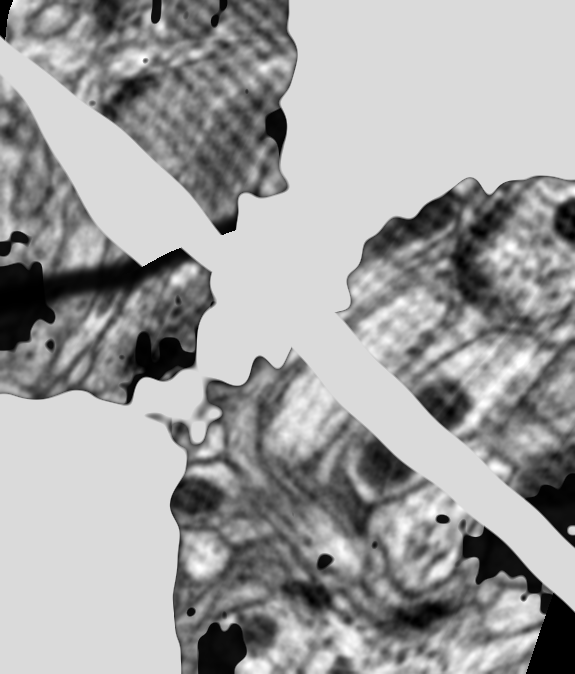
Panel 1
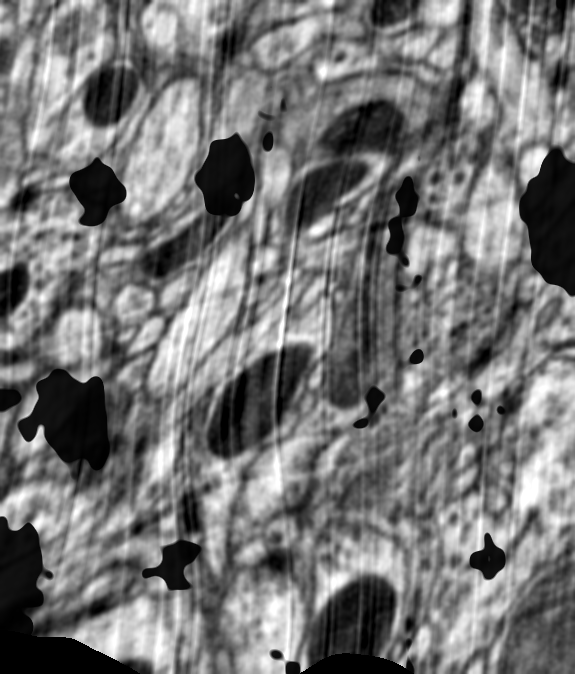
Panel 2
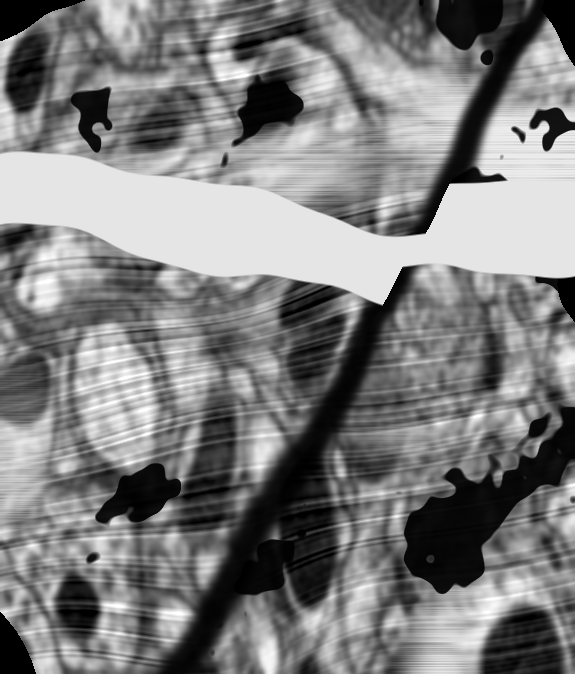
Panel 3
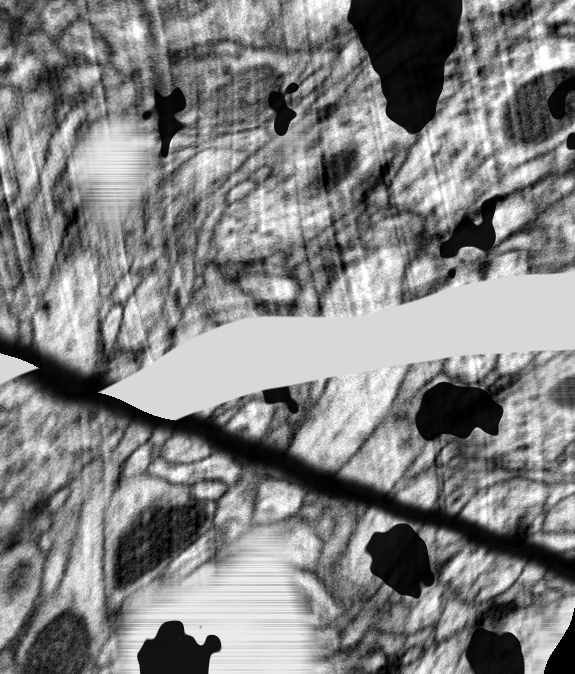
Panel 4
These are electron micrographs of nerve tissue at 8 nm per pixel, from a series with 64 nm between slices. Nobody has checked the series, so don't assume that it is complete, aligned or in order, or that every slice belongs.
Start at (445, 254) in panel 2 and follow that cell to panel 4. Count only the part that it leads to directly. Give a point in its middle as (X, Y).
(139, 316)

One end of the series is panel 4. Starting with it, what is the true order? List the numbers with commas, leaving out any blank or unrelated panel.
4, 1, 3, 2

